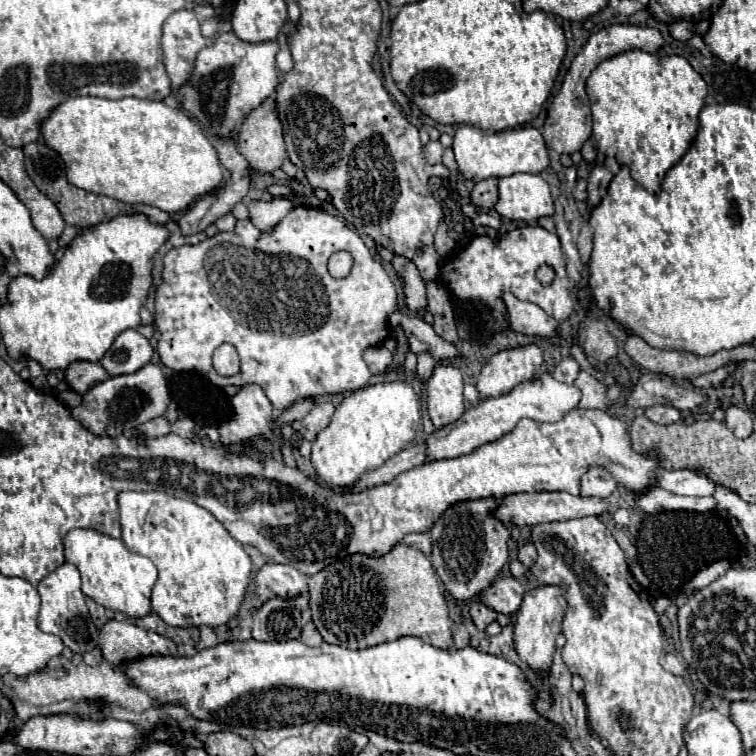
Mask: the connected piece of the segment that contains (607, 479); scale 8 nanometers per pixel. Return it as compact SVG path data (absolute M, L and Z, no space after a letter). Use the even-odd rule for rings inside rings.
M593 467L581 477L581 495L585 497L609 497L617 489L615 479L603 467Z

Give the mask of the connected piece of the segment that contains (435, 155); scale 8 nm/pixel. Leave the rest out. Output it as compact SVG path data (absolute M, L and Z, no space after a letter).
M429 141L425 147L423 147L423 153L425 153L425 159L427 163L435 165L435 163L441 163L441 155L443 155L443 147L439 141Z

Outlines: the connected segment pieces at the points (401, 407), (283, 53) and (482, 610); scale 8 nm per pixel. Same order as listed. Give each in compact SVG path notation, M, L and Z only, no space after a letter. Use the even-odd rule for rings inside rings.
M377 383L353 391L337 405L329 427L313 443L311 463L319 481L329 487L351 487L363 473L381 467L389 457L413 443L419 425L419 397L407 383Z
M279 32L276 39L279 43L279 53L276 55L278 69L282 73L289 72L293 68L293 61L287 44L286 35Z
M475 599L469 605L469 615L471 615L471 619L479 631L485 631L485 627L497 619L497 613L493 609L489 609L485 603L481 603L479 599Z

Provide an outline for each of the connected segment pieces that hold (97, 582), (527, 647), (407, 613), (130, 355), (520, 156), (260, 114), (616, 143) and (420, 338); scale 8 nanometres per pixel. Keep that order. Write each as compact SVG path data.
M71 529L65 539L65 561L81 571L83 593L105 609L119 611L131 619L151 613L151 589L157 581L157 567L151 559L129 551L121 539L113 539L95 529Z
M537 587L525 593L521 609L515 615L515 651L521 661L525 661L533 671L547 675L551 669L551 659L555 653L555 637L561 633L561 621L565 615L565 599L559 587Z
M397 543L383 557L349 555L343 561L325 567L323 571L309 577L309 595L313 623L327 643L335 643L347 649L367 649L373 645L395 641L403 635L413 635L439 649L449 649L453 645L449 609L445 593L435 575L435 567L421 551L407 547L405 543Z
M135 329L123 331L111 345L111 349L101 359L101 365L109 371L109 375L135 373L143 365L147 365L153 357L153 347L145 335Z
M461 125L453 137L453 151L459 165L459 173L471 181L483 181L487 177L507 177L513 173L541 173L549 167L549 149L539 129L515 127L499 133L481 131L473 125Z
M267 99L255 111L249 111L237 139L239 151L249 161L251 169L273 173L281 167L287 151L283 141L283 125L273 99Z
M633 49L599 63L587 79L587 95L591 99L593 137L597 141L597 149L607 157L615 157L621 165L627 165L631 169L631 177L643 189L651 191L651 195L659 193L665 173L687 153L697 135L699 111L707 97L707 83L703 77L681 55L659 57Z
M393 311L389 315L389 323L391 325L401 325L407 339L409 339L409 347L415 355L419 353L429 353L431 357L435 357L437 361L443 361L443 359L453 359L453 357L459 357L459 349L441 339L433 327L429 323L425 323L419 315L415 313L407 313L407 311Z

